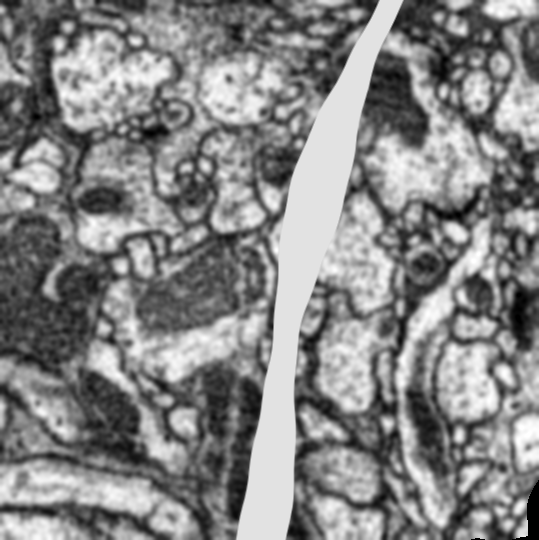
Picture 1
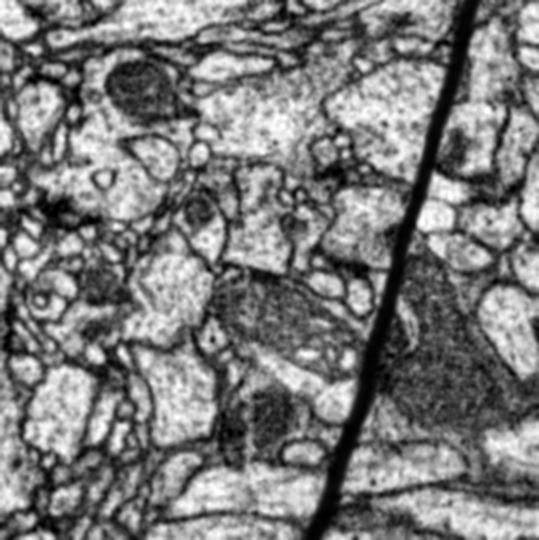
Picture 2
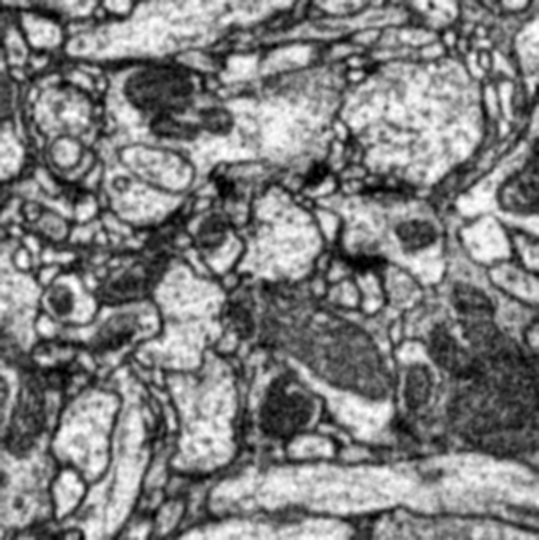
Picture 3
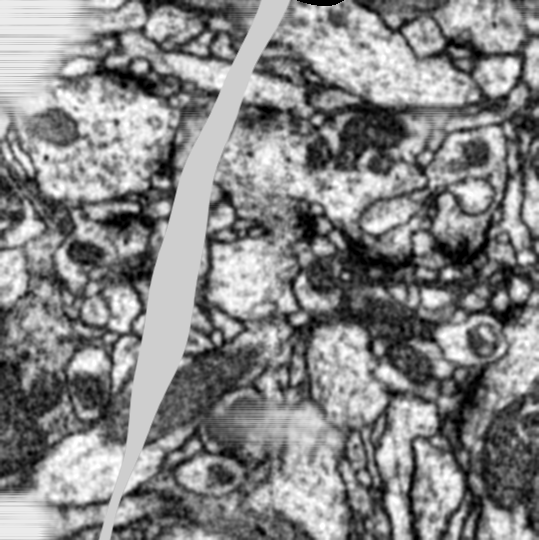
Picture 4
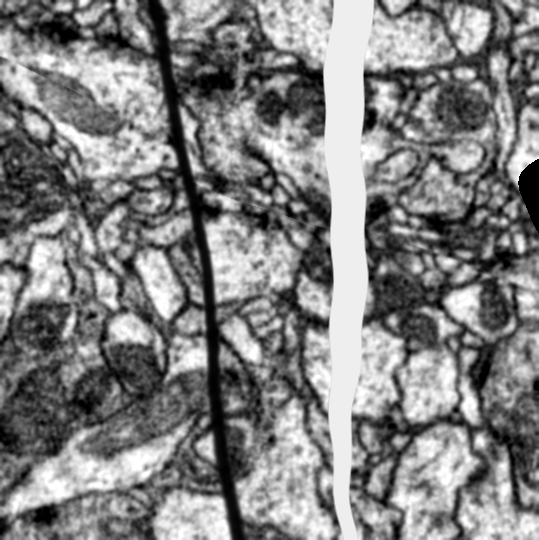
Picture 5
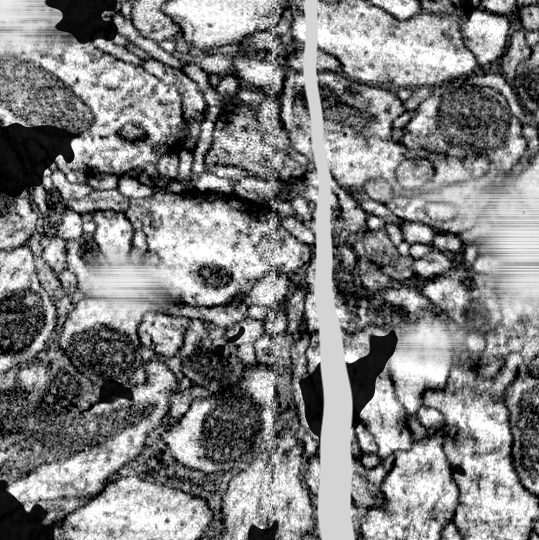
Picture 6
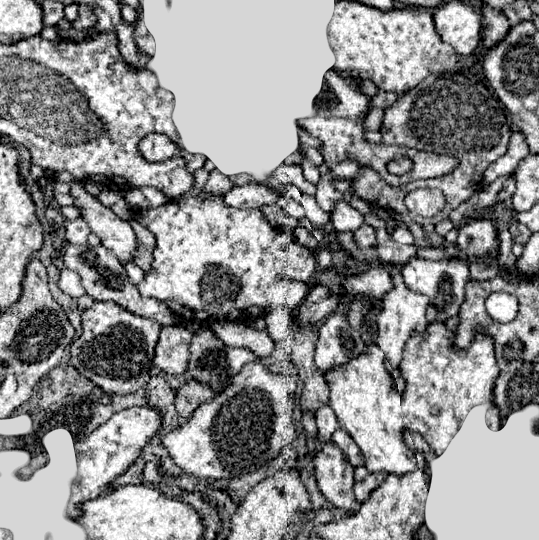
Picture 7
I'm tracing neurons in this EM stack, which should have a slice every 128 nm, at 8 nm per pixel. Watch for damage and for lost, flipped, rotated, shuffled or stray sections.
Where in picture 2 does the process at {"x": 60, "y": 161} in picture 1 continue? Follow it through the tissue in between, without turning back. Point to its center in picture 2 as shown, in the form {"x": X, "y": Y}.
{"x": 521, "y": 132}

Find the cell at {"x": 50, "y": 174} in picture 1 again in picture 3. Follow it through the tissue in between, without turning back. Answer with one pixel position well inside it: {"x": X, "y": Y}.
{"x": 487, "y": 242}

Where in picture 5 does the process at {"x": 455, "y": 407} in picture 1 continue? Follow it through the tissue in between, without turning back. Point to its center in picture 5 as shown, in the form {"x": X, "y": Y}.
{"x": 437, "y": 464}

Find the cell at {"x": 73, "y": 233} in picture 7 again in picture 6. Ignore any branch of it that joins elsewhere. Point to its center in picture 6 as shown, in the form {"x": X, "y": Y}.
{"x": 71, "y": 228}

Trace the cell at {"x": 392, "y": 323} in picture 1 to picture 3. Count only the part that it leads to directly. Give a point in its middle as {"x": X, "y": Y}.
{"x": 206, "y": 405}

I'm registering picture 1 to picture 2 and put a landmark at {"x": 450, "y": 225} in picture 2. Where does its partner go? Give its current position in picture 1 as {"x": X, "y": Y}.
{"x": 4, "y": 193}

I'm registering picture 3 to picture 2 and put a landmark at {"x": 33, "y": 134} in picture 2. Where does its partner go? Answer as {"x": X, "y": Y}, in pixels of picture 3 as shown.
{"x": 49, "y": 142}

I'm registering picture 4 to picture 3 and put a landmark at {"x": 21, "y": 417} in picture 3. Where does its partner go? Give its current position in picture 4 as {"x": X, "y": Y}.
{"x": 507, "y": 454}

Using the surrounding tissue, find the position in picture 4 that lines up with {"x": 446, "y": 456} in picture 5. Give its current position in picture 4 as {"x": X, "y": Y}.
{"x": 424, "y": 484}

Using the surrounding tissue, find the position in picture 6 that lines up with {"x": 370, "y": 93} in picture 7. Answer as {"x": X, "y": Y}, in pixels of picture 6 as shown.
{"x": 379, "y": 103}

